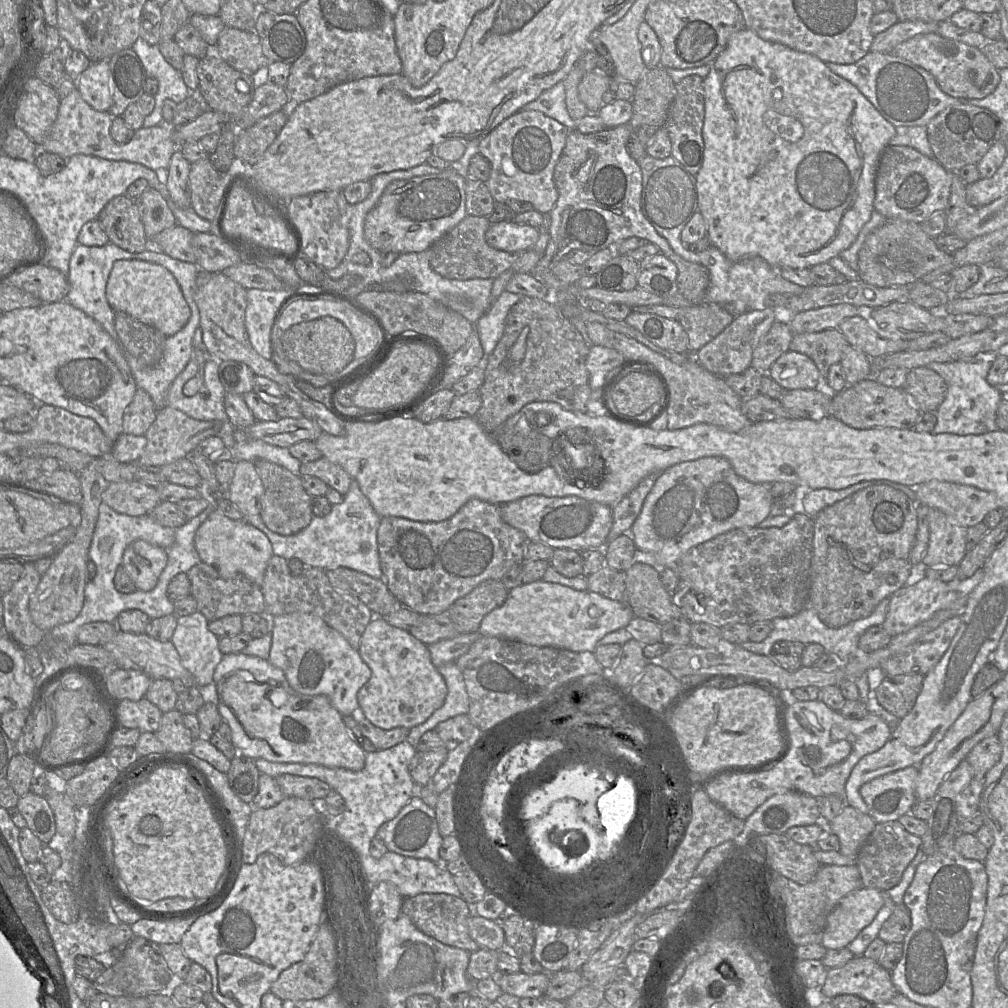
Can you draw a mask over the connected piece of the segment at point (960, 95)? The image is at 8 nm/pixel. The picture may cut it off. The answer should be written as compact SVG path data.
M937 32L916 35L891 52L925 69L933 75L943 92L958 99L982 99L992 94L1000 82L1000 75L977 47L942 37Z

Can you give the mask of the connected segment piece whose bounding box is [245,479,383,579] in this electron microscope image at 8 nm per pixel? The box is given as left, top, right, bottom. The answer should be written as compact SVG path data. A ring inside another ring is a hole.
M354 479L342 503L332 505L331 512L324 517L314 516L311 523L295 535L282 536L272 532L259 515L245 520L268 537L274 555L283 557L287 561L296 558L302 561L305 567L319 568L324 571L345 567L375 579L383 578L377 542L381 517L375 512Z

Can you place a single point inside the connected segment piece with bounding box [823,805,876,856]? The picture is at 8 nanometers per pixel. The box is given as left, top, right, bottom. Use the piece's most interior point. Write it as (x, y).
(852, 827)

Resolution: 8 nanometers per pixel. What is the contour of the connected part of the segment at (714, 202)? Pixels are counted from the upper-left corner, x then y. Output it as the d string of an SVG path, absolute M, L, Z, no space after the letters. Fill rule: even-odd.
M744 28L732 34L725 49L710 66L704 81L705 117L702 128L704 140L703 163L696 174L698 209L707 224L711 245L718 248L732 262L759 256L775 269L811 268L828 262L848 249L874 211L875 180L878 163L884 149L896 134L896 127L886 120L873 104L848 80L833 73L817 57L793 50L785 45L760 38L754 31Z

